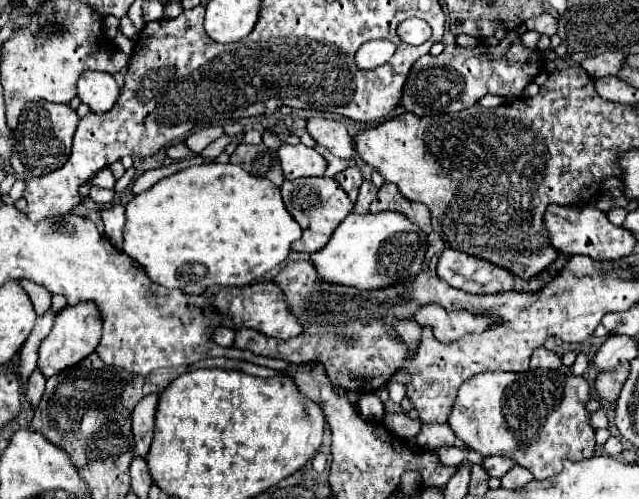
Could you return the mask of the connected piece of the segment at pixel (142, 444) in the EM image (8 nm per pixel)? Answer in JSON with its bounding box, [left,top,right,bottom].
[131,394,159,456]

